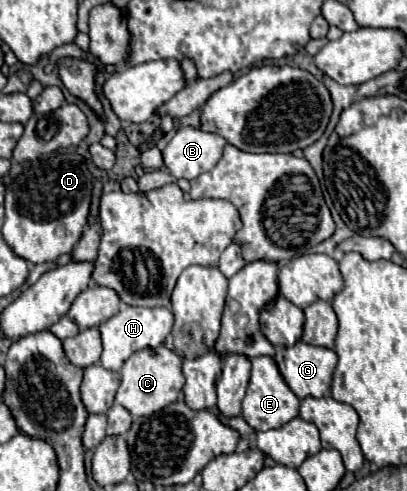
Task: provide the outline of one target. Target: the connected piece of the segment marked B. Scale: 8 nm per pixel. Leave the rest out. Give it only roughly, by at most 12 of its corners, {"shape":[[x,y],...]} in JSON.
{"shape":[[180,127],[162,151],[176,179],[218,163],[224,137]]}

